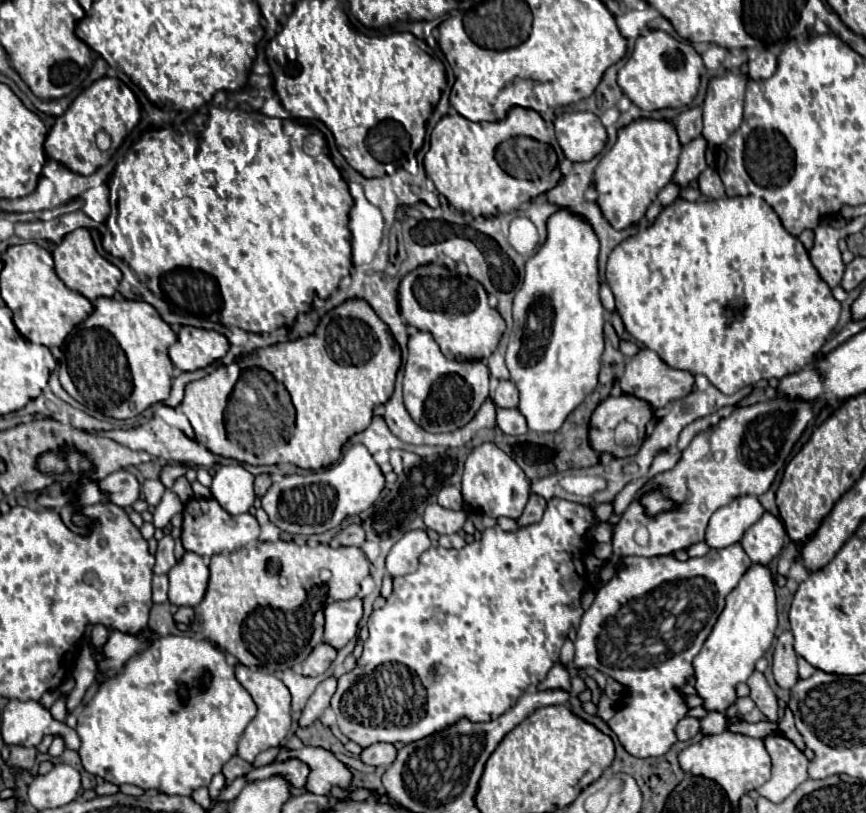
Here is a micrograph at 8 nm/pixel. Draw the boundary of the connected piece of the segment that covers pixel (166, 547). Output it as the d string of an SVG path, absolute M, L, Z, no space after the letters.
M163 536L163 538L159 540L155 558L157 558L155 568L153 568L155 574L167 574L167 572L173 568L173 564L175 564L177 560L175 560L175 556L173 556L173 538L171 538L171 536Z

